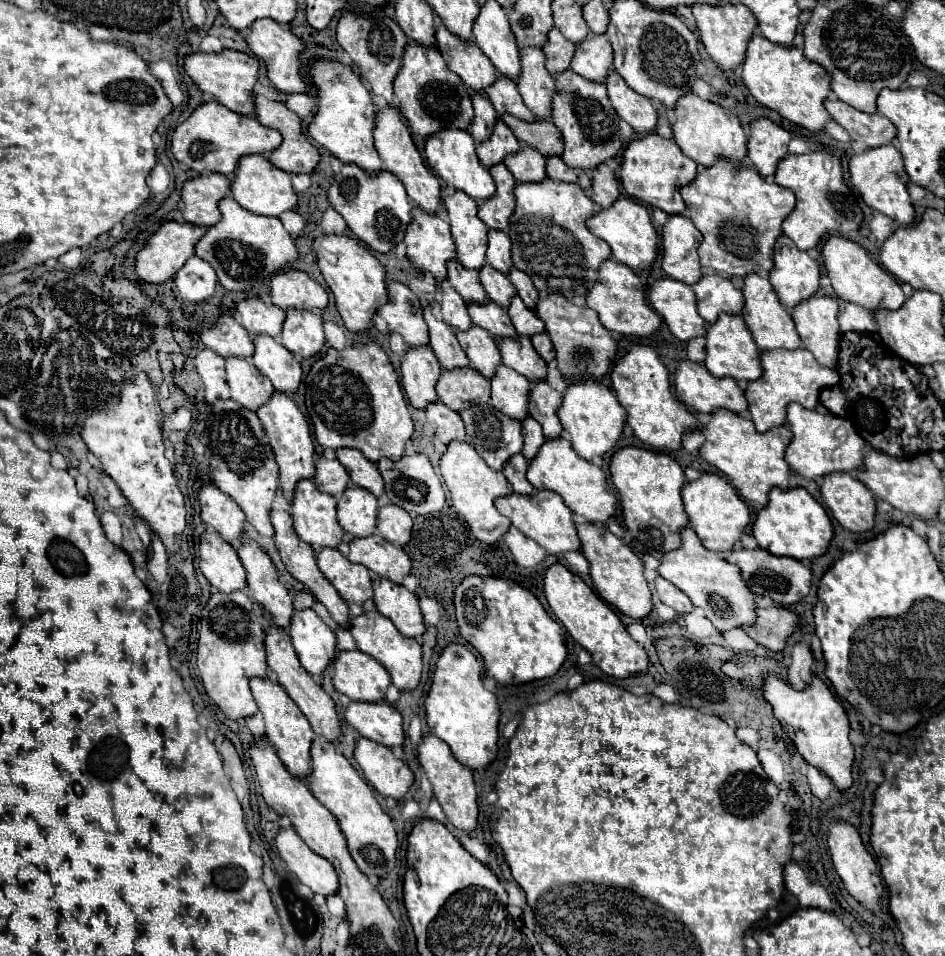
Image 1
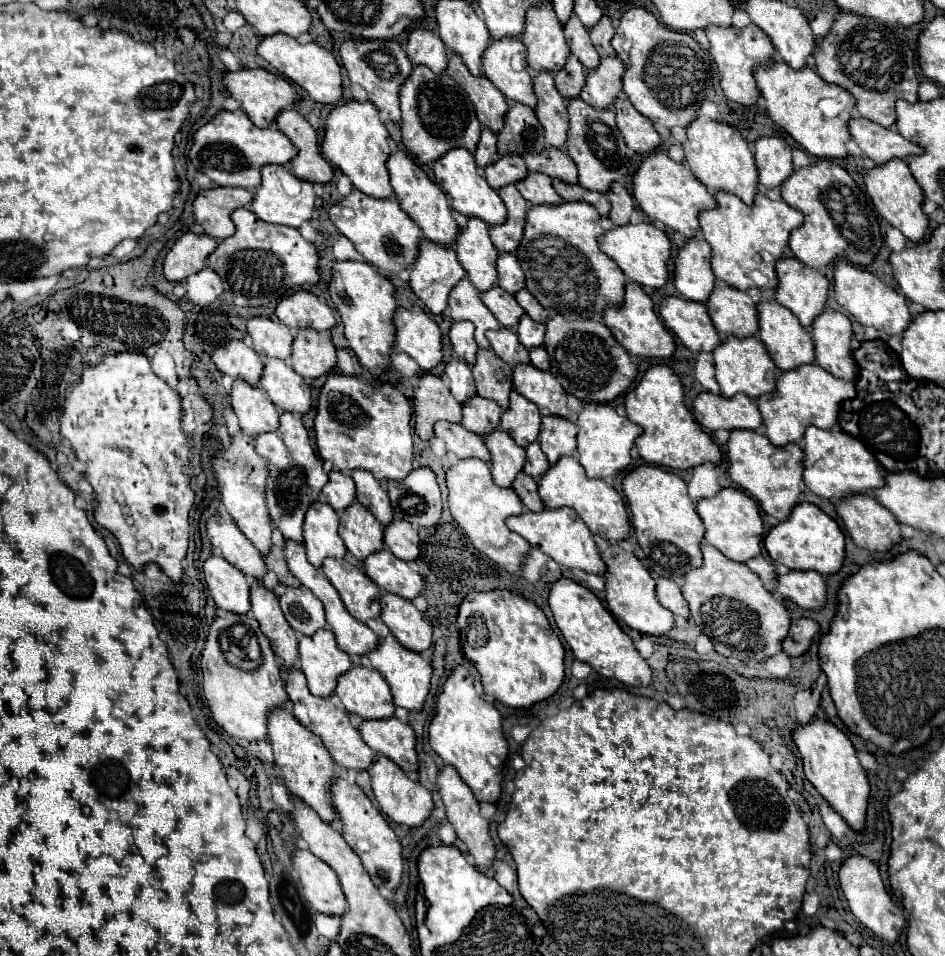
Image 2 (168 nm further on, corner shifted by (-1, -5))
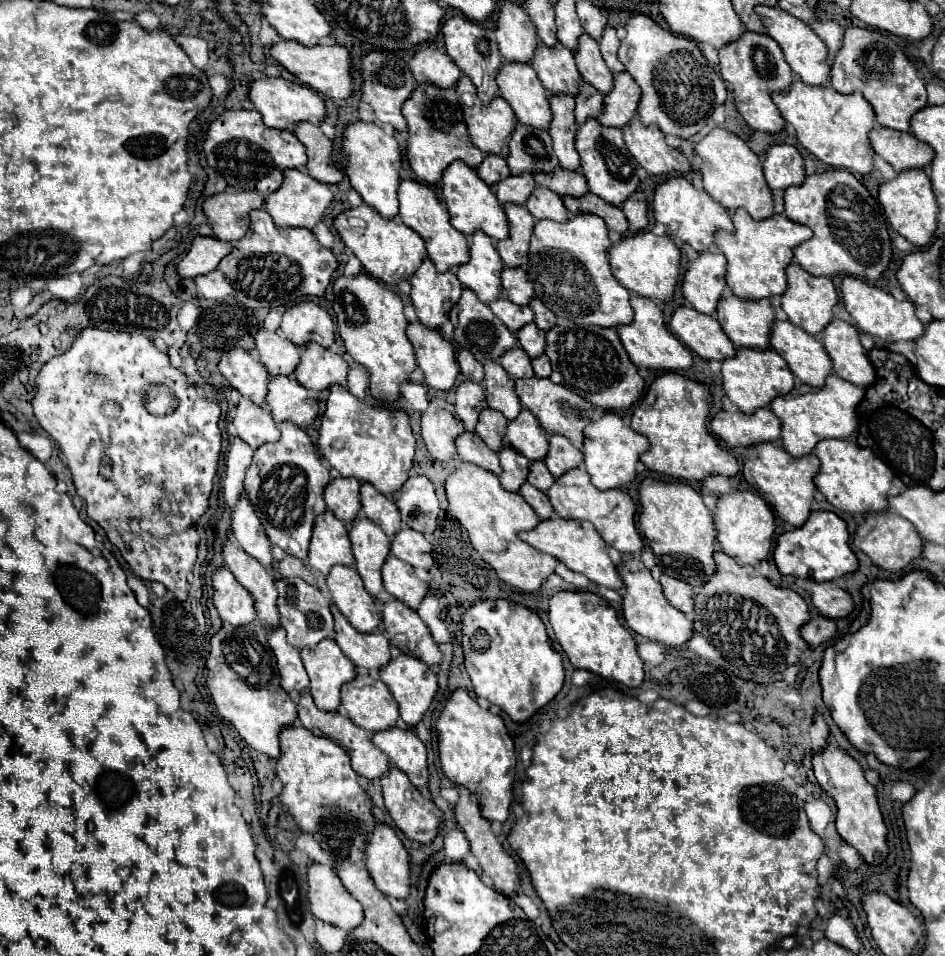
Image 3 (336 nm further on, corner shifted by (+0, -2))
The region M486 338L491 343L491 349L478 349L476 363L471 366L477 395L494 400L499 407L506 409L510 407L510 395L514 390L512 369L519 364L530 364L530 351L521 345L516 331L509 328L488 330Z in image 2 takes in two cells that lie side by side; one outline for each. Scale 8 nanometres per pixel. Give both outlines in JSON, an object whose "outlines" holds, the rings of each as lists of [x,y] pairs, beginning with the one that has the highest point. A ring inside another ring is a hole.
{"outlines":[[[[505,327],[501,330],[488,330],[486,338],[495,354],[512,369],[519,364],[530,364],[530,351],[521,345],[515,330]]],[[[478,349],[472,373],[477,395],[494,400],[502,409],[510,407],[513,389],[512,368],[492,349]]]]}

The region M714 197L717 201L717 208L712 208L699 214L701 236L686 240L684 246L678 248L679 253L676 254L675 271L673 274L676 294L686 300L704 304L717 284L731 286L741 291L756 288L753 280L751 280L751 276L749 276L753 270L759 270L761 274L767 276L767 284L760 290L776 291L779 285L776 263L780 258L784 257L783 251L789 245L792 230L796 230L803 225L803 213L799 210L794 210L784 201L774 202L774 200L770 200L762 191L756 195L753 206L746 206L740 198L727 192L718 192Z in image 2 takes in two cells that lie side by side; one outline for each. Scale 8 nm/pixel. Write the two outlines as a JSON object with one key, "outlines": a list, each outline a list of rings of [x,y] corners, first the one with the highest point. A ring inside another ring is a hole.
{"outlines":[[[[762,191],[756,195],[753,206],[746,206],[740,198],[727,192],[718,192],[714,197],[717,208],[701,212],[699,222],[701,236],[712,250],[711,267],[716,283],[741,291],[756,288],[749,274],[759,270],[767,276],[767,284],[760,290],[776,291],[779,285],[776,263],[784,257],[783,251],[789,245],[792,230],[803,225],[803,213],[784,201],[770,200]]],[[[702,236],[691,238],[678,252],[673,274],[676,294],[692,302],[706,303],[717,285],[708,242]]]]}

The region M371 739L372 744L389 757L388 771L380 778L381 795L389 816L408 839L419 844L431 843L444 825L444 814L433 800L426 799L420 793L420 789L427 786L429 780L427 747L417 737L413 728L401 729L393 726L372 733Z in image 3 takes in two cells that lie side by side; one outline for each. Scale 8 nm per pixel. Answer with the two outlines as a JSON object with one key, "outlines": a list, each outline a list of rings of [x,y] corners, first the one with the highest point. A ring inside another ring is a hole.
{"outlines":[[[[393,726],[371,734],[372,744],[389,757],[390,764],[400,769],[418,790],[427,786],[429,766],[427,747],[413,728]]],[[[390,764],[387,773],[384,773],[380,778],[380,783],[385,809],[401,832],[408,839],[417,841],[419,844],[431,843],[440,831],[441,826],[444,825],[444,814],[439,806],[433,800],[426,799],[408,779],[408,776],[395,767],[394,764]]]]}

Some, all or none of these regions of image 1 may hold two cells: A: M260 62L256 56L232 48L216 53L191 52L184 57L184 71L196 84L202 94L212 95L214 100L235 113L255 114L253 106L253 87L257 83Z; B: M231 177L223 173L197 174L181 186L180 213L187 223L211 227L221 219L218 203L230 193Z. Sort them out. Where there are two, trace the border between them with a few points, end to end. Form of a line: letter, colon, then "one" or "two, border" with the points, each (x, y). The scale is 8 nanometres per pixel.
A: one
B: one

